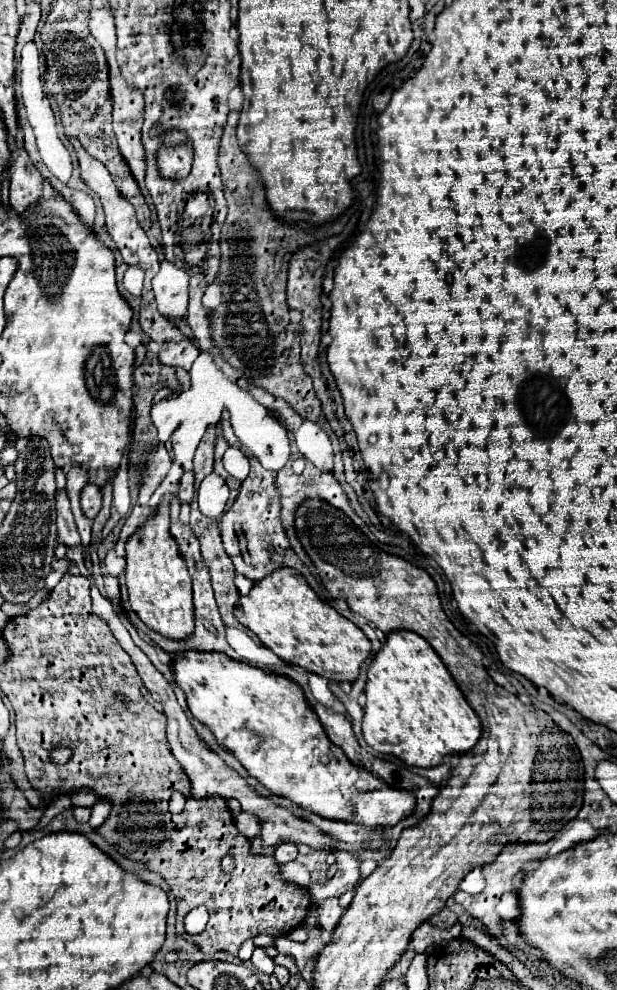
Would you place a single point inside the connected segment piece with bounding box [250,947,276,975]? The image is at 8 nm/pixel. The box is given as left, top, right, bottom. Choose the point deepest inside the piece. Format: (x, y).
(262, 962)

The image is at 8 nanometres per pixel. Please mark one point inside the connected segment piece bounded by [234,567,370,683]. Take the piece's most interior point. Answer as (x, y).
(288, 617)

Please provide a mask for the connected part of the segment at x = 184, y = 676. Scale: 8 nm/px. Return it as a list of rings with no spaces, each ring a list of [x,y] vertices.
[[[186,653],[184,657],[174,659],[174,677],[178,687],[186,693],[188,707],[192,715],[214,731],[218,743],[230,751],[250,777],[258,779],[270,793],[278,797],[290,799],[294,805],[312,811],[324,819],[332,821],[348,821],[370,827],[392,827],[398,821],[406,819],[414,807],[416,797],[410,791],[392,789],[380,777],[356,767],[348,761],[348,757],[338,749],[326,735],[318,715],[308,705],[302,687],[276,673],[268,673],[264,669],[252,667],[242,661],[234,661],[222,653]]]

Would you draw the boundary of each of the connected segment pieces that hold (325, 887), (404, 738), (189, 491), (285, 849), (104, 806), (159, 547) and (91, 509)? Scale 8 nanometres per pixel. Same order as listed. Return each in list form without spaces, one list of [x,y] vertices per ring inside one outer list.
[[[332,851],[332,853],[338,859],[336,861],[338,871],[328,883],[308,887],[314,901],[322,901],[326,897],[340,897],[346,891],[350,891],[360,879],[360,859],[354,853],[348,853],[348,851]]]
[[[394,631],[388,635],[384,647],[370,663],[364,695],[366,695],[366,707],[364,707],[362,733],[366,743],[374,751],[394,755],[410,767],[442,765],[442,759],[446,755],[460,755],[470,751],[482,735],[478,715],[466,703],[464,695],[460,693],[458,685],[454,683],[442,659],[436,655],[436,651],[430,647],[426,639],[422,639],[412,631]]]
[[[184,471],[182,481],[180,481],[180,491],[178,491],[178,497],[180,497],[182,503],[192,501],[192,497],[194,497],[194,479],[196,479],[196,475],[192,471]]]
[[[282,843],[276,851],[274,851],[274,857],[276,861],[282,865],[282,863],[288,863],[288,861],[294,861],[298,855],[298,849],[294,843]]]
[[[98,801],[94,807],[92,807],[92,817],[90,817],[90,827],[100,827],[106,819],[108,819],[108,815],[110,815],[110,809],[112,809],[112,805],[108,803],[108,801]]]
[[[164,495],[162,503],[156,509],[156,515],[146,521],[142,529],[138,529],[130,541],[126,543],[126,589],[130,597],[130,607],[132,611],[140,617],[144,625],[148,625],[152,631],[160,633],[162,637],[168,637],[172,641],[184,641],[194,633],[194,603],[192,603],[192,579],[188,575],[186,563],[182,557],[178,557],[178,545],[174,537],[168,531],[168,513],[170,513],[170,497],[174,495]]]
[[[86,485],[82,489],[82,497],[80,497],[80,505],[82,511],[88,519],[94,519],[102,507],[102,491],[96,485]]]

